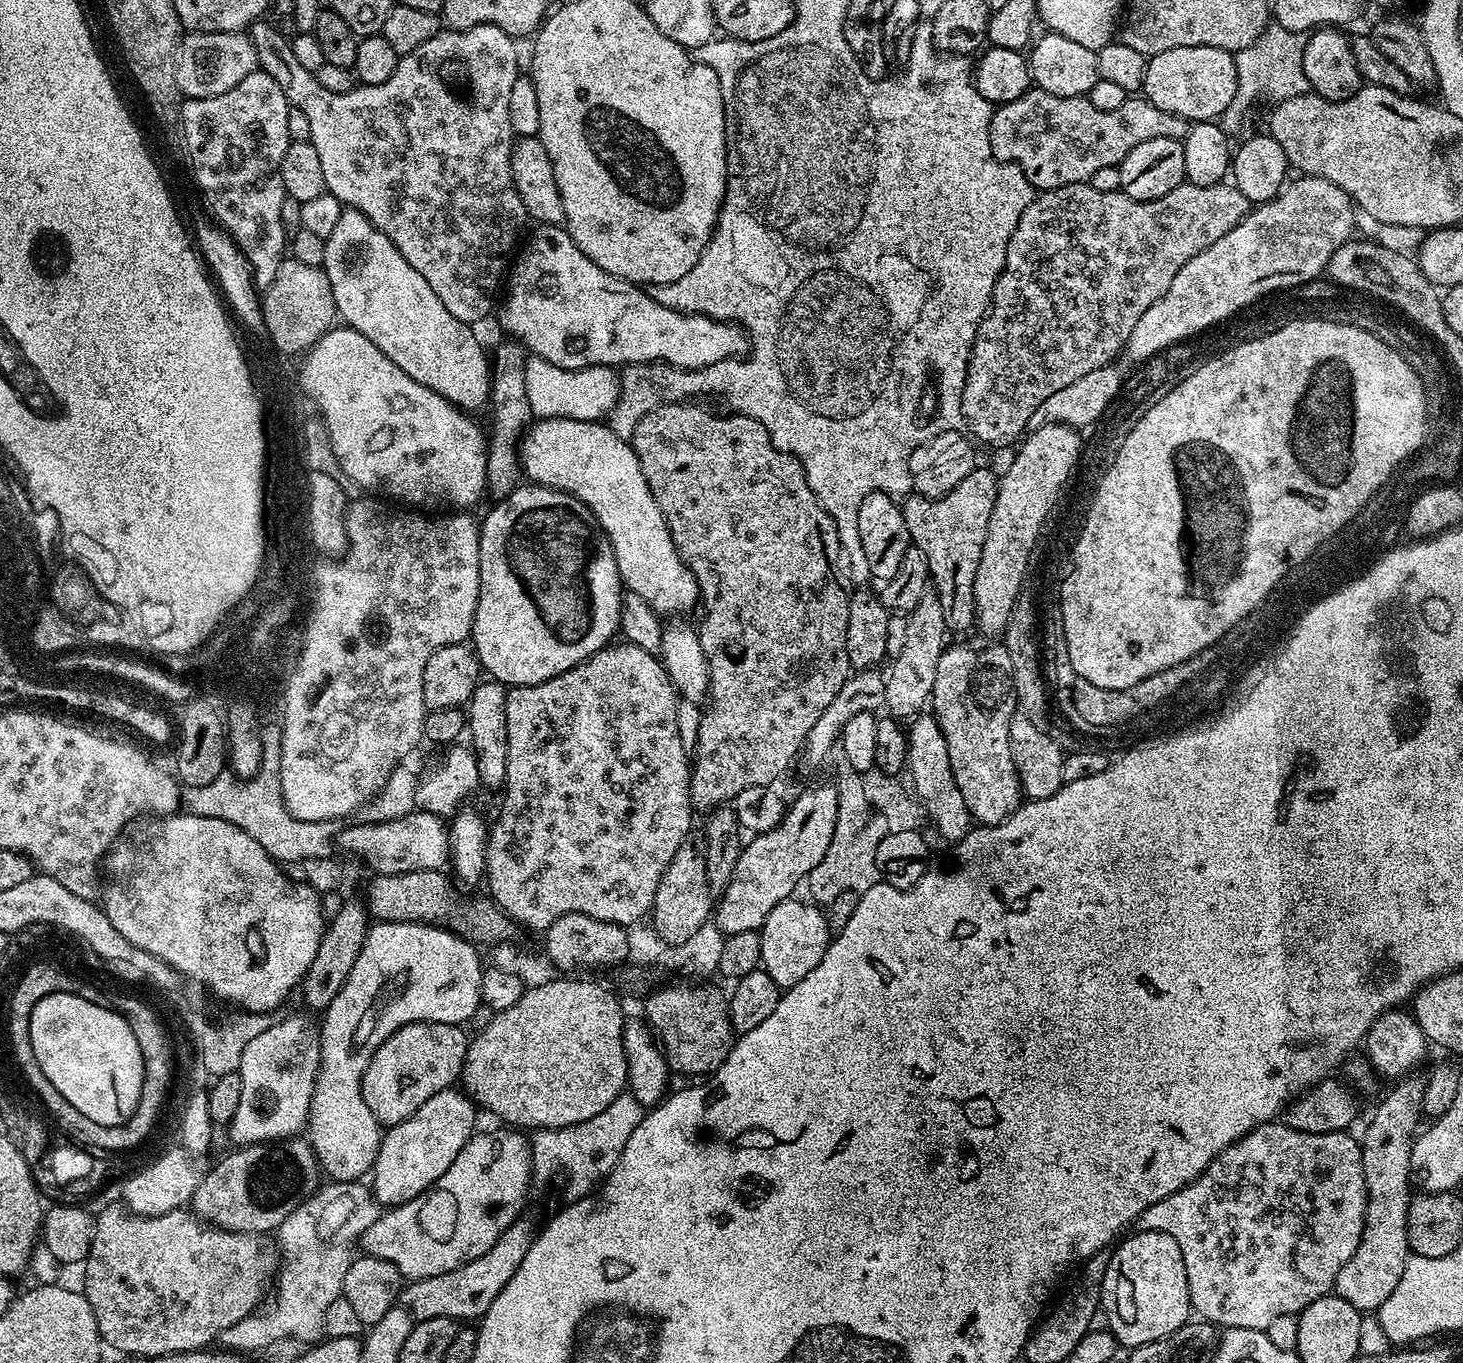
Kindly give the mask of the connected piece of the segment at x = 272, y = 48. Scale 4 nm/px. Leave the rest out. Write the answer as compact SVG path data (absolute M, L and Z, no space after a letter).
M261 18L250 28L250 37L254 50L257 51L259 71L270 74L270 78L274 78L278 86L282 86L282 94L286 94L289 105L302 110L306 114L306 119L310 121L310 142L314 150L318 150L318 158L322 162L325 189L330 194L334 194L334 198L338 198L341 204L357 208L378 231L386 234L386 238L394 242L402 258L406 258L406 262L410 262L410 266L414 266L414 270L418 270L422 278L426 278L426 286L430 286L430 290L438 294L438 302L442 302L442 306L446 306L446 310L450 310L454 318L467 324L475 324L474 322L482 319L491 310L492 299L495 296L497 299L502 288L502 281L506 276L506 269L510 264L507 256L511 257L517 247L516 212L518 213L520 208L520 199L516 196L516 189L512 187L512 171L508 162L510 149L514 143L514 133L508 121L508 96L512 93L513 81L518 78L516 48L512 45L515 44L513 37L506 35L497 24L483 24L461 32L440 30L435 36L422 42L418 50L410 50L404 56L399 57L394 74L390 74L386 82L360 84L353 86L346 94L330 94L330 90L326 90L326 86L318 82L316 73L305 70L294 59L291 39L284 37L275 23L267 24L266 21L267 19Z

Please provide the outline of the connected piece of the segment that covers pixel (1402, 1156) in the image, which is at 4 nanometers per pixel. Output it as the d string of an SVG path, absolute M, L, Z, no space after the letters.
M1422 1072L1401 1077L1379 1104L1360 1138L1368 1194L1367 1217L1358 1249L1339 1271L1334 1292L1361 1312L1377 1311L1395 1286L1403 1281L1408 1268L1408 1212L1412 1197L1410 1154L1424 1120L1422 1110L1427 1082L1427 1075Z

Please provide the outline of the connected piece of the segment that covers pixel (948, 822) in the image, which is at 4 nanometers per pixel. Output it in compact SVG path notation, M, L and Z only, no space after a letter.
M920 714L907 725L908 762L907 775L912 775L911 787L916 800L922 805L925 817L932 819L936 832L944 840L959 842L973 827L974 821L966 810L966 802L962 802L962 790L954 782L954 774L950 766L950 754L946 750L946 738L938 726L935 715Z

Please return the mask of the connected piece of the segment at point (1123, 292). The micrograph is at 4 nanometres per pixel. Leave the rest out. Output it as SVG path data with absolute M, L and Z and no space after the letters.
M1091 182L1040 192L1026 206L1008 243L1008 261L996 283L992 306L972 344L960 406L967 431L992 448L1015 445L1046 398L1070 382L1086 378L1090 370L1113 363L1129 343L1142 314L1168 293L1182 266L1230 234L1249 211L1250 201L1232 182L1214 186L1185 182L1157 200L1135 200L1123 190L1094 190Z

